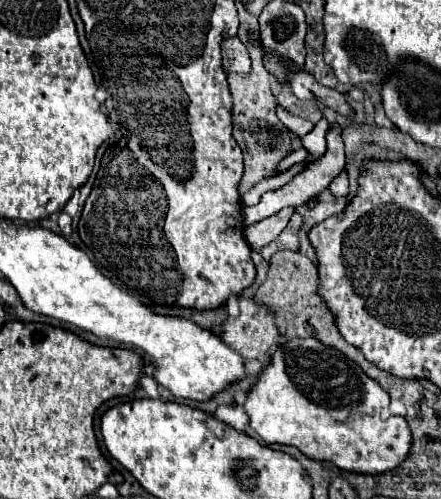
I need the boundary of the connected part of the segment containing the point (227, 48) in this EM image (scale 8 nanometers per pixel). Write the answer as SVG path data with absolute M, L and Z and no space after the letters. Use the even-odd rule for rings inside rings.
M238 36L222 40L222 66L226 72L250 74L252 62L250 62L246 46L240 42Z

